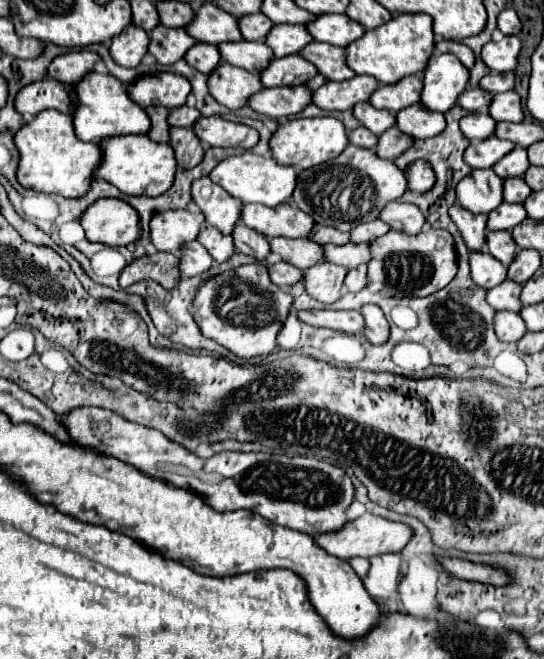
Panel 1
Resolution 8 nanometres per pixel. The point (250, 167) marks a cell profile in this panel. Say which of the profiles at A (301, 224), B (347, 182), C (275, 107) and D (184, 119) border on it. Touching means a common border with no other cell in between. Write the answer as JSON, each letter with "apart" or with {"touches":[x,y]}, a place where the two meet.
{"A":{"touches":[267,205]},"B":{"touches":[295,187]},"C":"apart","D":"apart"}

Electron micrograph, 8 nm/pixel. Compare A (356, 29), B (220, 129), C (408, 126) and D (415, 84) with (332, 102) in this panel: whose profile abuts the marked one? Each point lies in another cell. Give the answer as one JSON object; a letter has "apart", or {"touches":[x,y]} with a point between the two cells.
{"A":"apart","B":"apart","C":"apart","D":{"touches":[373,93]}}

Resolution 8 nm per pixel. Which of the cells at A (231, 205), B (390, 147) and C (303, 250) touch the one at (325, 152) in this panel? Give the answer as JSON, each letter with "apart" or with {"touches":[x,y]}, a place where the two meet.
{"A":"apart","B":"apart","C":"apart"}

